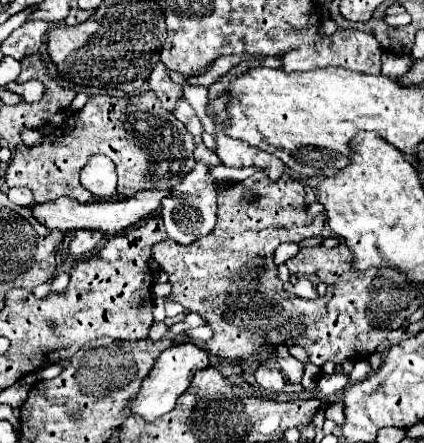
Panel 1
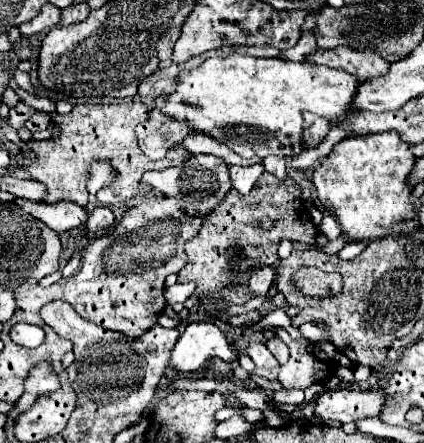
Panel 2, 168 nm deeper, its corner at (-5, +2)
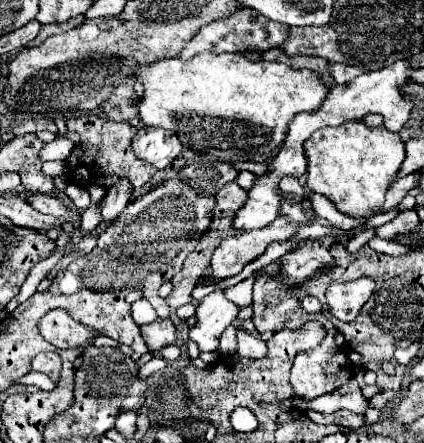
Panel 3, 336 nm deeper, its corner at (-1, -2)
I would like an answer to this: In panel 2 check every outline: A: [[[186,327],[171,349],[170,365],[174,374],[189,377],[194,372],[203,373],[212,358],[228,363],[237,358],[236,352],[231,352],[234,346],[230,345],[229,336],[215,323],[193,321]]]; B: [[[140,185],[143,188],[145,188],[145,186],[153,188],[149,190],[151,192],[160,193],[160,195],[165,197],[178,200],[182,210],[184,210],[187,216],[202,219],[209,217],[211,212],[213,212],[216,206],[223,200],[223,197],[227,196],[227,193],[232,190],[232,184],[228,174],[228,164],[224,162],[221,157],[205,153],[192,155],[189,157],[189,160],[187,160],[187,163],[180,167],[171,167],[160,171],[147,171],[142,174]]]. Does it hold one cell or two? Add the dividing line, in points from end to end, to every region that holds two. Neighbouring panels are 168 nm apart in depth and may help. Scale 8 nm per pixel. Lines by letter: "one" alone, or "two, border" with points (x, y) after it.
A: one
B: one

